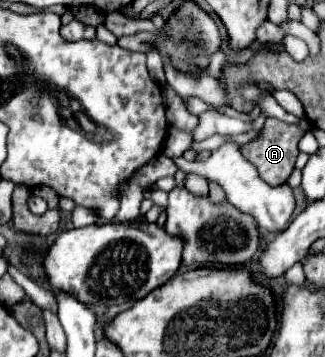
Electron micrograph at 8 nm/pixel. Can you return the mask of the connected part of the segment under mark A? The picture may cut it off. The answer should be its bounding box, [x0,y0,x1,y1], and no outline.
[241,117,305,185]

